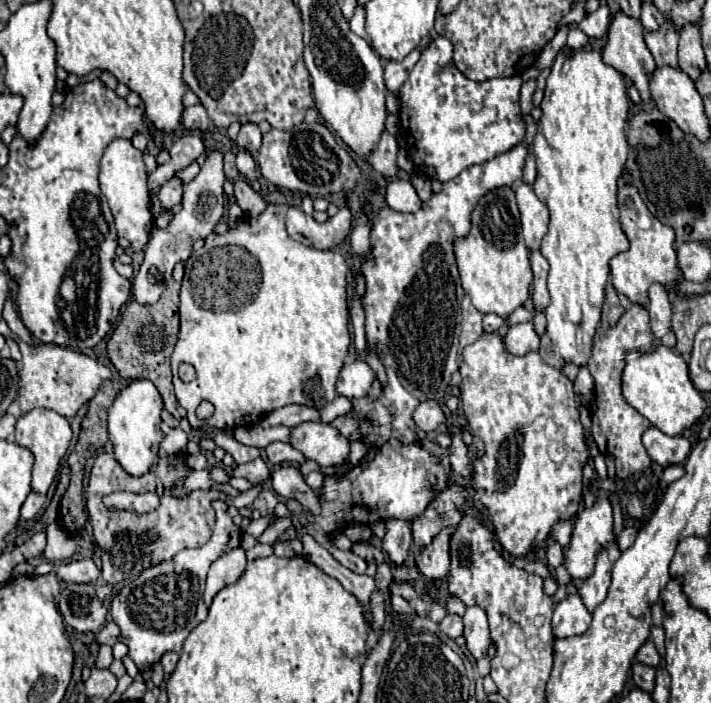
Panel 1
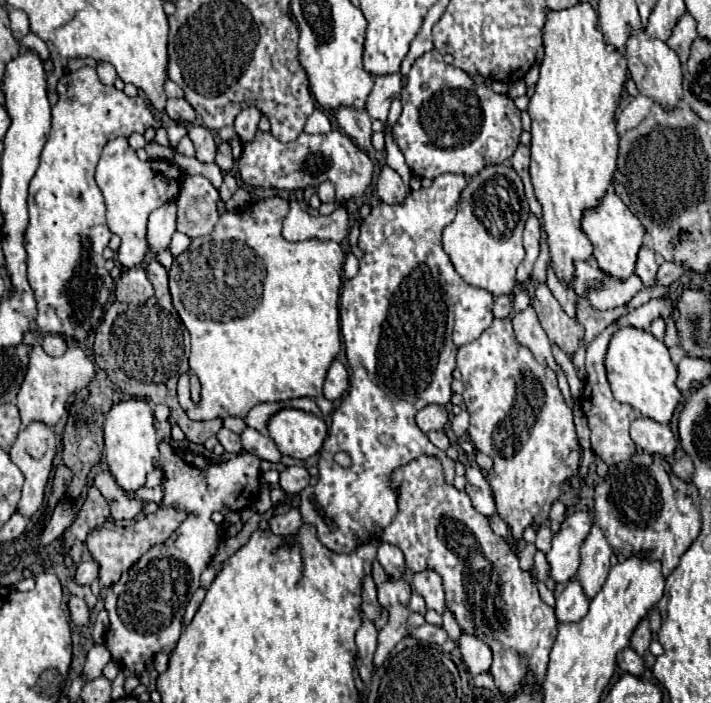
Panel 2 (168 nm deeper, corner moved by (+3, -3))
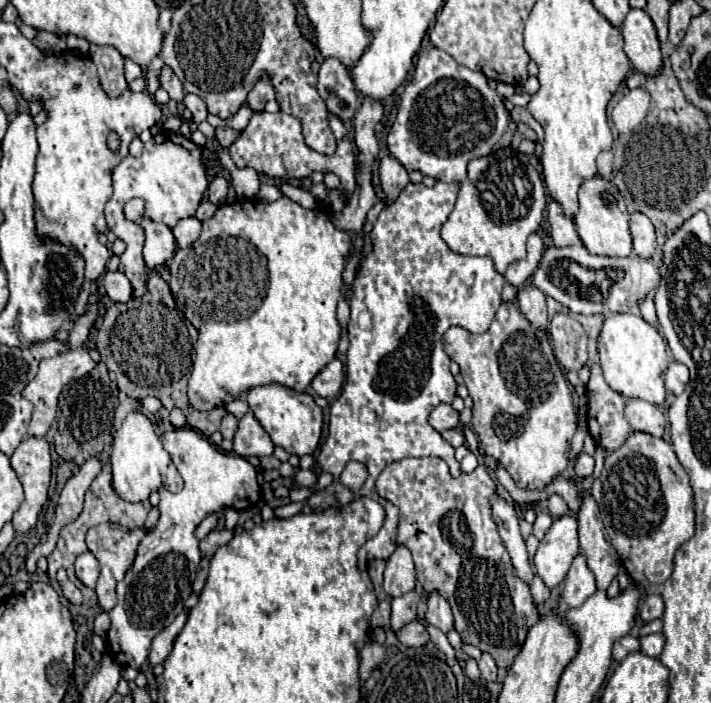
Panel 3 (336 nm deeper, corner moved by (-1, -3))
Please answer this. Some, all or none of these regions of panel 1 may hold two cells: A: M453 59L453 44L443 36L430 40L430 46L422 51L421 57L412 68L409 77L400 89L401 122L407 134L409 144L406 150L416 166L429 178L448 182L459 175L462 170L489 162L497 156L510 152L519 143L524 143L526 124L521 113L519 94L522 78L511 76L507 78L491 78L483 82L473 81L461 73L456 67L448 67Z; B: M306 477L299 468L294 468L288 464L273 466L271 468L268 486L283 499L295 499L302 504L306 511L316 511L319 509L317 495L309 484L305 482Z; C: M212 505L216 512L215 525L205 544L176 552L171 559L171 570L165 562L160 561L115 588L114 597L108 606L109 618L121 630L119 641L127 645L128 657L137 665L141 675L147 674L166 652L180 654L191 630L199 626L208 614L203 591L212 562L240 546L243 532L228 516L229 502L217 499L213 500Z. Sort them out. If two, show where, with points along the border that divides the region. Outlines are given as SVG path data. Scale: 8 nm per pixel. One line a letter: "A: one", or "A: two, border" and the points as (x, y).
A: one
B: one
C: one

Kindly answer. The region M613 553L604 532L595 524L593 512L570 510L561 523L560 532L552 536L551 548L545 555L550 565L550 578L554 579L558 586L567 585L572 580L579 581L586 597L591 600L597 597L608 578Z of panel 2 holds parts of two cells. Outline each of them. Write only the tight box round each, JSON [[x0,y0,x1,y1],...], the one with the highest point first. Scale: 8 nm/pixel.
[[545,510,595,586],[575,524,613,600]]

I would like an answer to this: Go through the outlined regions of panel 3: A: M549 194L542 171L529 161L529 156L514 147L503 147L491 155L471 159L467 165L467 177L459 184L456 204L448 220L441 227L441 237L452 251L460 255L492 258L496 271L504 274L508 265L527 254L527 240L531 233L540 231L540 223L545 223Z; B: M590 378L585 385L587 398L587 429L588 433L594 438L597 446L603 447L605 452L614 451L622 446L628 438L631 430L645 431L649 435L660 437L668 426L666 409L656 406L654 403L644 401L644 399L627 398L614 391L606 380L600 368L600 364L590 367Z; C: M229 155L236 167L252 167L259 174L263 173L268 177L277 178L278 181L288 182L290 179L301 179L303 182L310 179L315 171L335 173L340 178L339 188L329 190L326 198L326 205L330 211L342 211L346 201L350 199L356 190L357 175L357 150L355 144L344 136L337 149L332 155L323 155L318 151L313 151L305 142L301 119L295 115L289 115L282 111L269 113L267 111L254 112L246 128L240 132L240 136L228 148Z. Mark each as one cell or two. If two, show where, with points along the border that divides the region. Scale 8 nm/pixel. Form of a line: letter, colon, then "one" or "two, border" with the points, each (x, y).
A: one
B: two, border (626, 399), (623, 412), (631, 429)
C: one

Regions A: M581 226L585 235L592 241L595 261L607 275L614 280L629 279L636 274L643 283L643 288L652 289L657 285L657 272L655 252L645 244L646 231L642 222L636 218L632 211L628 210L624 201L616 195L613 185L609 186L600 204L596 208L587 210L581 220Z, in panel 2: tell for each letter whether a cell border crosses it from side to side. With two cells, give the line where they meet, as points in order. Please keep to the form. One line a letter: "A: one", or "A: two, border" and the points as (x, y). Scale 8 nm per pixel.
A: two, border (645, 244), (637, 252), (635, 273)

